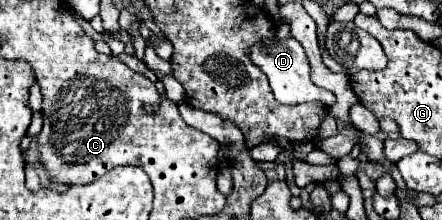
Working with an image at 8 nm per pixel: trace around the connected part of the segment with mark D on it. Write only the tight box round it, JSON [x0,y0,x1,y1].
[250,38,336,108]

